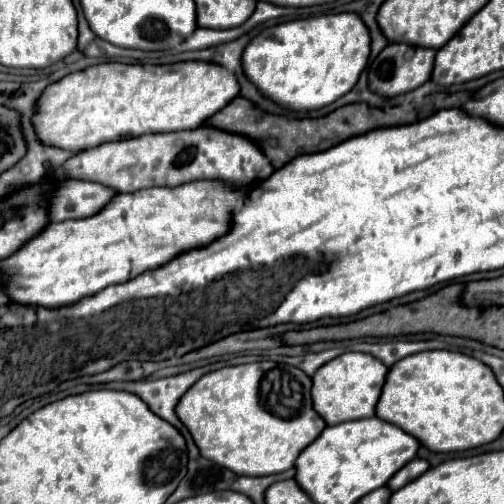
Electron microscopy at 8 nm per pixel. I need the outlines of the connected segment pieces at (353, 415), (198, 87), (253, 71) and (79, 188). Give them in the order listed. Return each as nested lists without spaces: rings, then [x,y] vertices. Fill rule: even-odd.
[[[343,353],[313,373],[313,409],[327,425],[375,415],[375,405],[385,383],[387,367],[367,353]]]
[[[181,61],[169,65],[127,65],[127,63],[99,63],[83,71],[71,73],[61,81],[49,85],[37,101],[37,115],[33,119],[37,137],[47,143],[69,151],[91,149],[107,141],[139,137],[143,133],[165,133],[197,129],[209,115],[215,115],[229,99],[239,95],[239,83],[229,67],[205,61]]]
[[[357,13],[321,15],[263,29],[243,51],[243,71],[275,103],[295,111],[311,111],[349,93],[367,67],[369,53],[371,35]]]
[[[69,179],[67,183],[63,181],[51,199],[51,219],[85,219],[101,211],[101,207],[105,207],[113,195],[117,195],[117,191],[101,187],[101,183],[85,183],[79,179]]]

